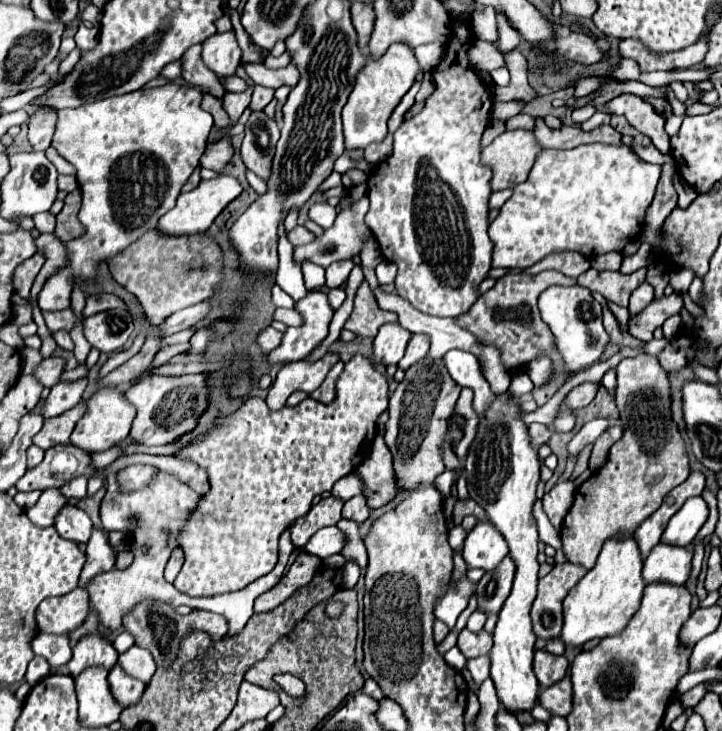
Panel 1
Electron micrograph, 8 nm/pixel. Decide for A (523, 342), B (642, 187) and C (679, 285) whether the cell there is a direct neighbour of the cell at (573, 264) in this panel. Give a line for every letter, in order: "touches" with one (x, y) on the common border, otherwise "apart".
A: touches (551, 269)
B: touches (558, 252)
C: apart

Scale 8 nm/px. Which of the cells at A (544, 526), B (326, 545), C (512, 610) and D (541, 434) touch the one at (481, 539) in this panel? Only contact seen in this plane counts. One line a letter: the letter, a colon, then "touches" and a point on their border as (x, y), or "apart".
A: apart
B: apart
C: touches (499, 532)
D: apart

